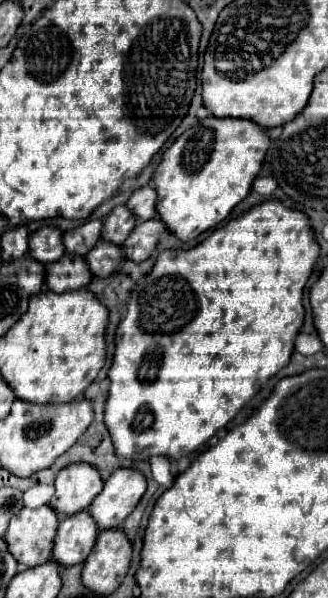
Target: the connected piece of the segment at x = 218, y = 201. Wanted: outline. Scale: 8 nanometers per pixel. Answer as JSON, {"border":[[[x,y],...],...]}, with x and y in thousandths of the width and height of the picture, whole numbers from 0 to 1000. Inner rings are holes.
{"border":[[[643,192],[576,212],[503,253],[466,296],[485,323],[479,356],[509,383],[552,403],[582,403],[668,376],[759,326],[820,242],[814,216],[771,199],[668,199]]]}

